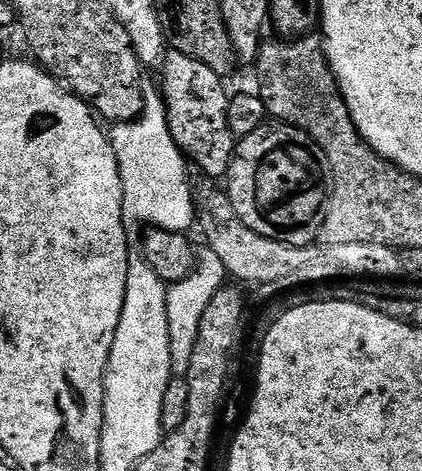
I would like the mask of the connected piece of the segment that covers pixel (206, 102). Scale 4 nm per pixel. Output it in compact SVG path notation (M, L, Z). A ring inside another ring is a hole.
M173 50L167 51L160 65L161 72L160 91L162 99L166 102L166 117L172 138L190 160L192 158L198 163L198 168L204 175L221 181L225 177L226 171L230 169L230 160L234 156L236 143L232 130L228 128L228 118L226 117L228 91L226 92L225 86L222 85L225 84L223 77L208 70L208 66L204 66L204 62L196 62L196 58L188 58Z

